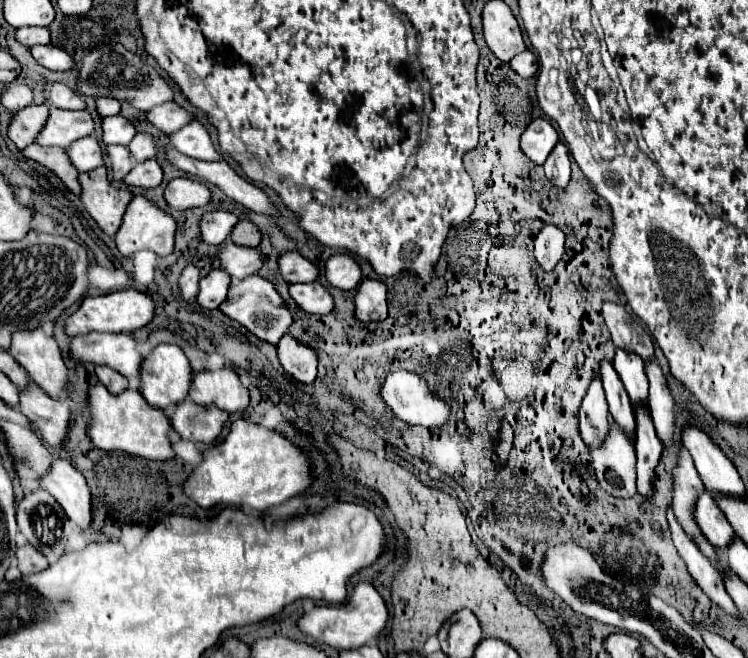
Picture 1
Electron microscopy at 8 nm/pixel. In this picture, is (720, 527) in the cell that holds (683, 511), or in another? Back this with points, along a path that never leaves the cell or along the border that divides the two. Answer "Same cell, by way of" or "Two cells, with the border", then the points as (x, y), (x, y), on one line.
Two cells, with the border (705, 491), (698, 496), (697, 502), (694, 504), (693, 517), (694, 522), (697, 522), (698, 528), (705, 535), (706, 540), (715, 547)

